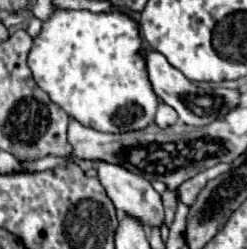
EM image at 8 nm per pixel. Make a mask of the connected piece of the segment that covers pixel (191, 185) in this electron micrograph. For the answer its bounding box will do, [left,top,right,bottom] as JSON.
[177,164,229,206]

